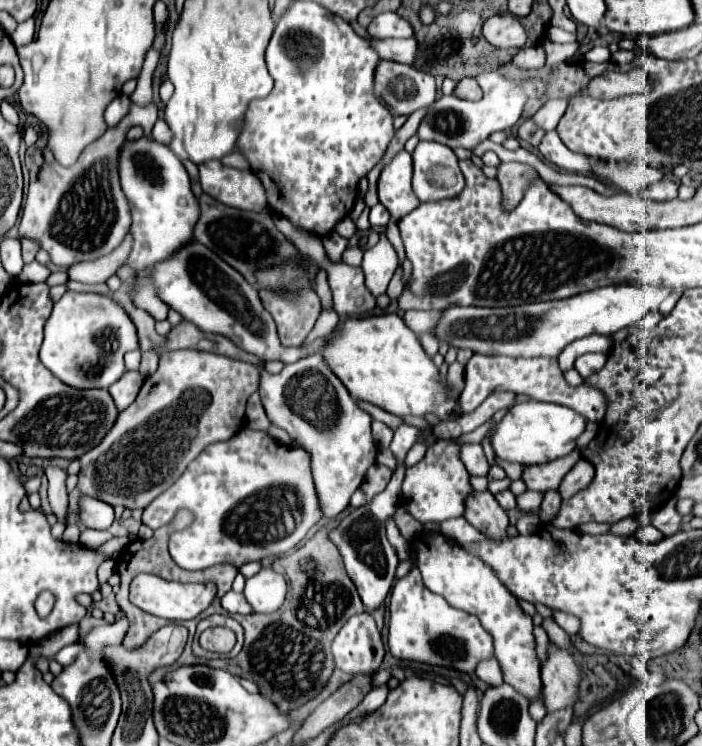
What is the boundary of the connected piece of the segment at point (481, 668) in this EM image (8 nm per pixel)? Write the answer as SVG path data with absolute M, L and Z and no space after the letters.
M495 658L481 660L481 662L477 664L477 668L475 668L475 674L477 674L483 682L487 682L487 684L491 684L491 686L503 682L503 674L501 674L499 664L497 664Z

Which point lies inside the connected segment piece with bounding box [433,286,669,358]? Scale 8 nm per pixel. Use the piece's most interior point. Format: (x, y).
(542, 330)

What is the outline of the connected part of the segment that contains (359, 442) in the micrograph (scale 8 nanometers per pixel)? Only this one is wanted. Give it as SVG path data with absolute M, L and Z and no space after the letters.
M319 354L287 364L279 374L269 374L259 364L259 396L269 420L283 428L301 448L309 450L321 510L325 518L335 518L349 506L349 498L377 458L369 414L357 406L357 400L349 396Z

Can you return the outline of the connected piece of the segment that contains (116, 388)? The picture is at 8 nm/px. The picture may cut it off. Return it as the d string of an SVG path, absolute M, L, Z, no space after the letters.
M125 372L113 386L109 386L109 392L117 402L119 410L125 410L135 400L141 384L143 384L143 376L139 372Z

